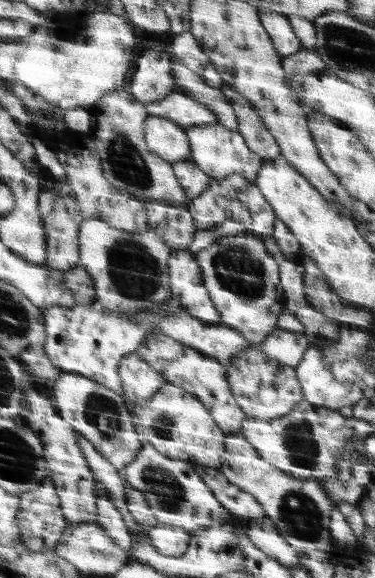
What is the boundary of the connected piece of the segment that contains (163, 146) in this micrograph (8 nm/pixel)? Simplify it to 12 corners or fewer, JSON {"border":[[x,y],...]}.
{"border":[[161,116],[144,121],[149,150],[164,161],[190,160],[184,127]]}

